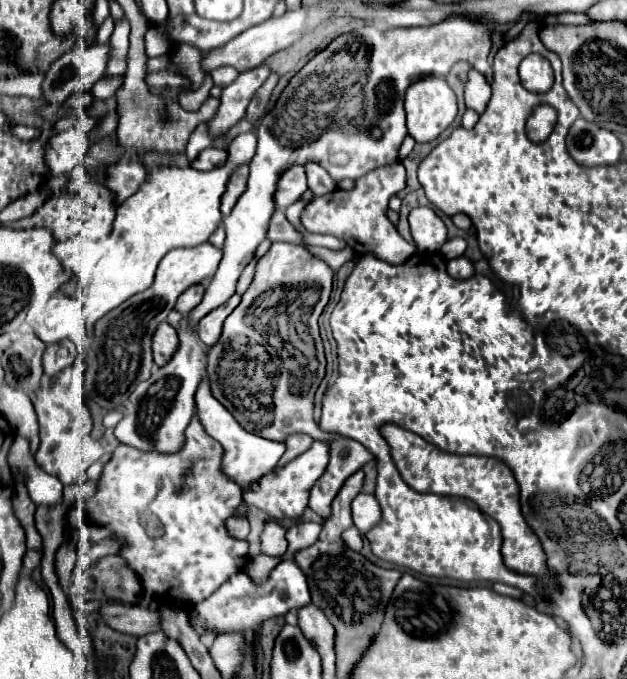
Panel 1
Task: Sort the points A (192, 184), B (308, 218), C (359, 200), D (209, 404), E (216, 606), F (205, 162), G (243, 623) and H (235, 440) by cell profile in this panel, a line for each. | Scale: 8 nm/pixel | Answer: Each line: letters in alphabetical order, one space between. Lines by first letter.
A
B C
D H
E G
F

